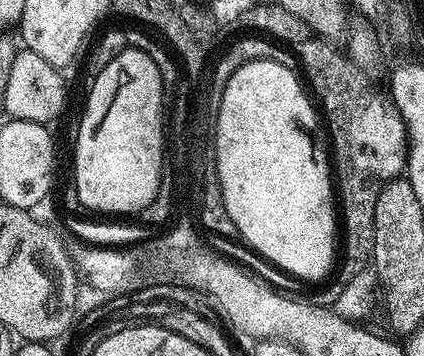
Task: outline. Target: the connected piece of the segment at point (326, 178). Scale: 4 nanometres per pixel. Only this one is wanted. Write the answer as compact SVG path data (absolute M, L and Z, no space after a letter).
M262 59L244 64L228 80L216 124L220 188L228 216L232 216L242 242L268 261L275 262L280 269L310 282L324 277L330 265L332 270L336 262L336 190L332 185L332 166L327 151L325 154L314 139L318 122L320 126L315 103L303 79L283 64Z

